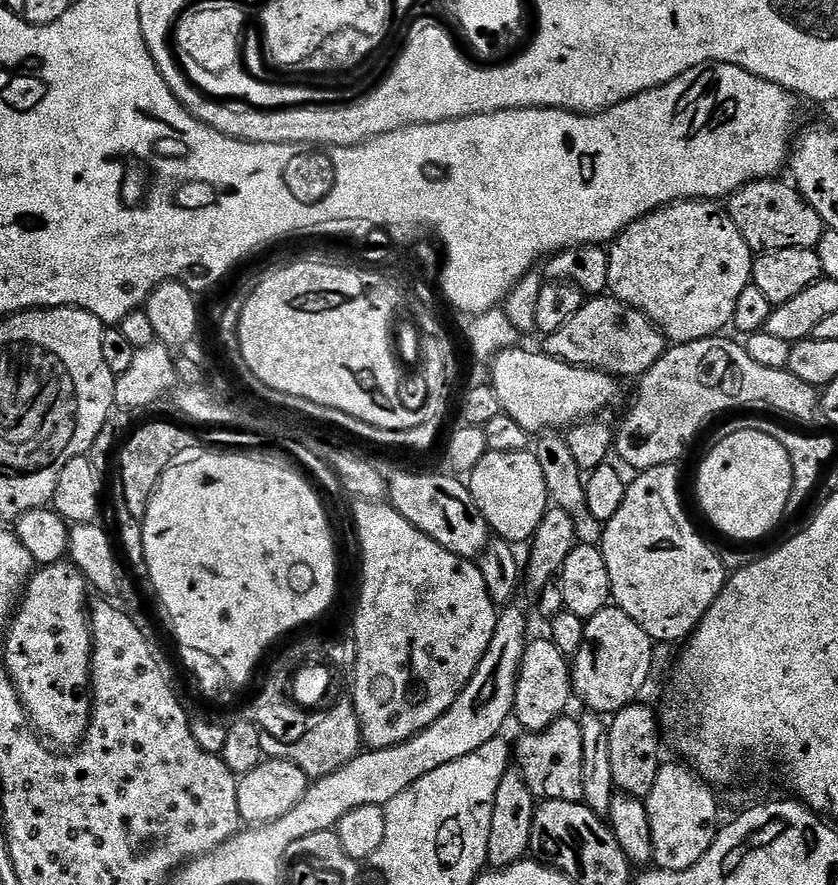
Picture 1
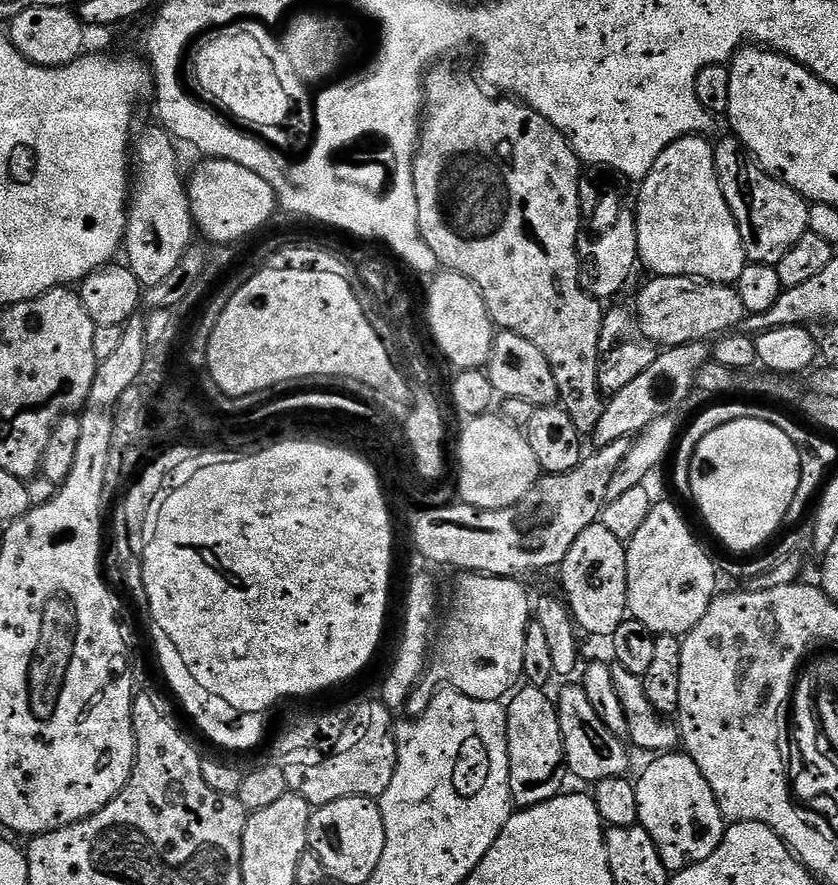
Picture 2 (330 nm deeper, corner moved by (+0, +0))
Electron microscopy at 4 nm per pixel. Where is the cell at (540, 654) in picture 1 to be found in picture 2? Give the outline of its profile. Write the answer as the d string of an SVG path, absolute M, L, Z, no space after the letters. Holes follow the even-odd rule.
M579 683L566 685L561 690L560 700L558 696L555 705L562 726L564 762L571 775L573 772L578 779L591 782L629 775L629 745L621 737L616 736L614 730L610 730L610 726L602 722L602 718L598 718L598 710L590 706L590 698L586 698L586 690Z

